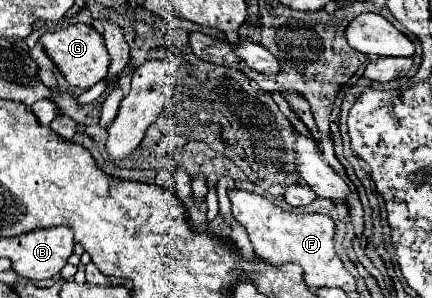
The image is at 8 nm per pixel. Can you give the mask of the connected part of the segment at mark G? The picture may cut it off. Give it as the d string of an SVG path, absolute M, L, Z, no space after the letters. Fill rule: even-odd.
M76 23L60 31L44 33L40 37L40 43L44 45L44 51L48 57L54 61L54 65L60 69L60 73L66 77L66 81L74 87L90 89L98 81L102 81L108 75L108 65L110 65L110 55L106 53L102 35L86 23Z

